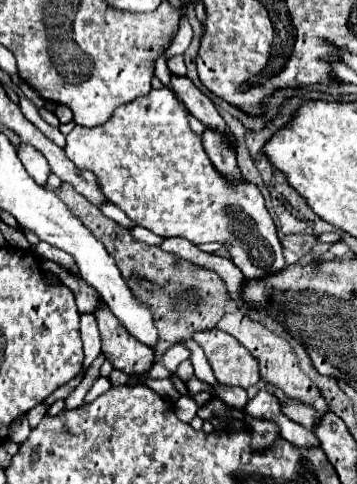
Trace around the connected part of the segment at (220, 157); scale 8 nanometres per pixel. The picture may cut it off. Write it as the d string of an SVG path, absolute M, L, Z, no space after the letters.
M206 129L206 133L202 135L202 143L204 143L204 149L206 149L210 161L214 163L214 169L218 169L220 175L226 175L226 179L230 179L230 183L240 183L242 173L236 165L236 153L228 145L226 137L216 131Z

